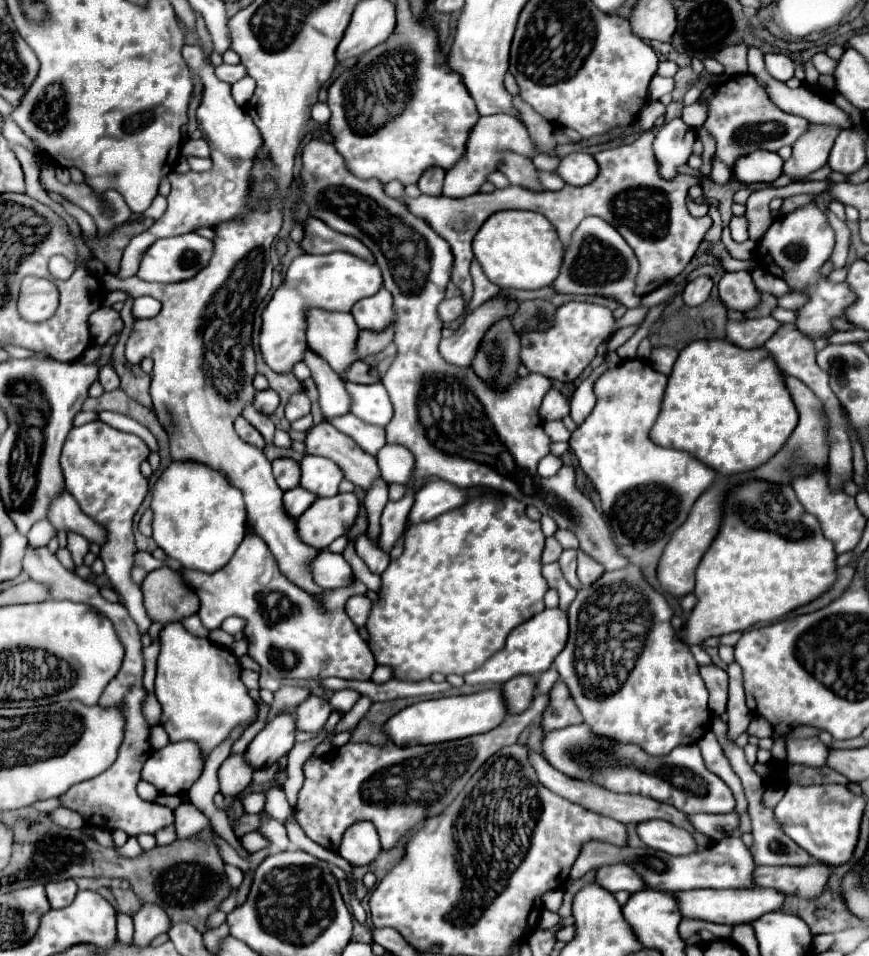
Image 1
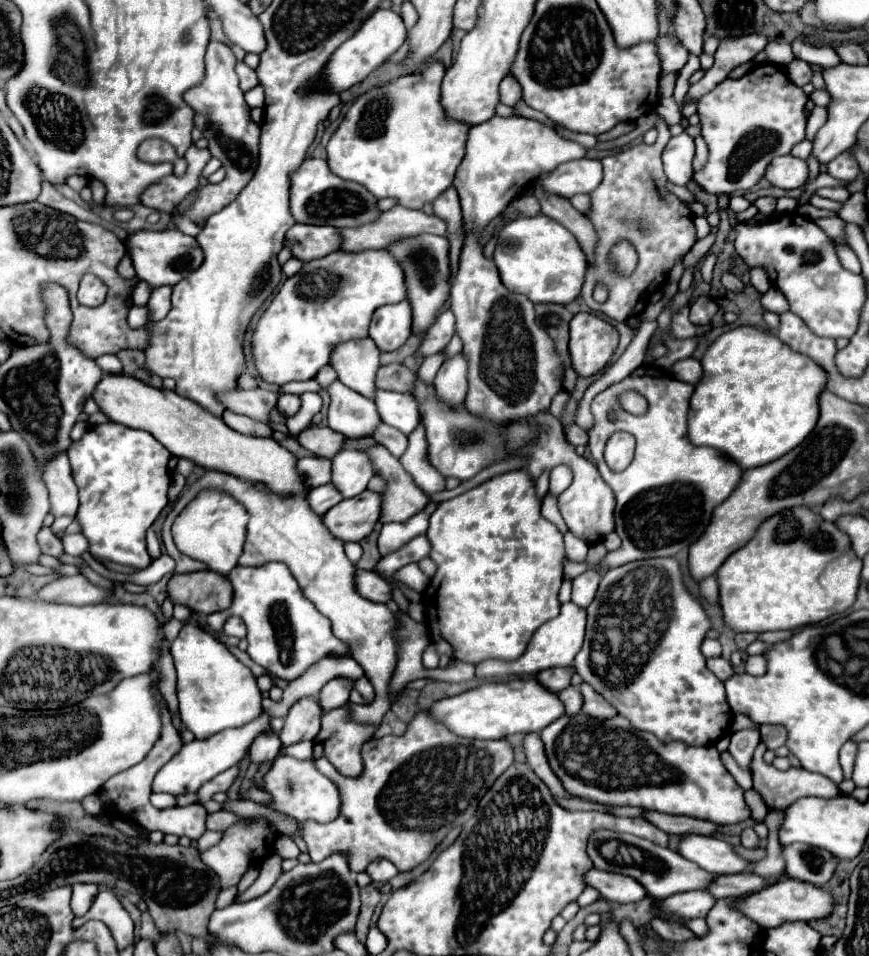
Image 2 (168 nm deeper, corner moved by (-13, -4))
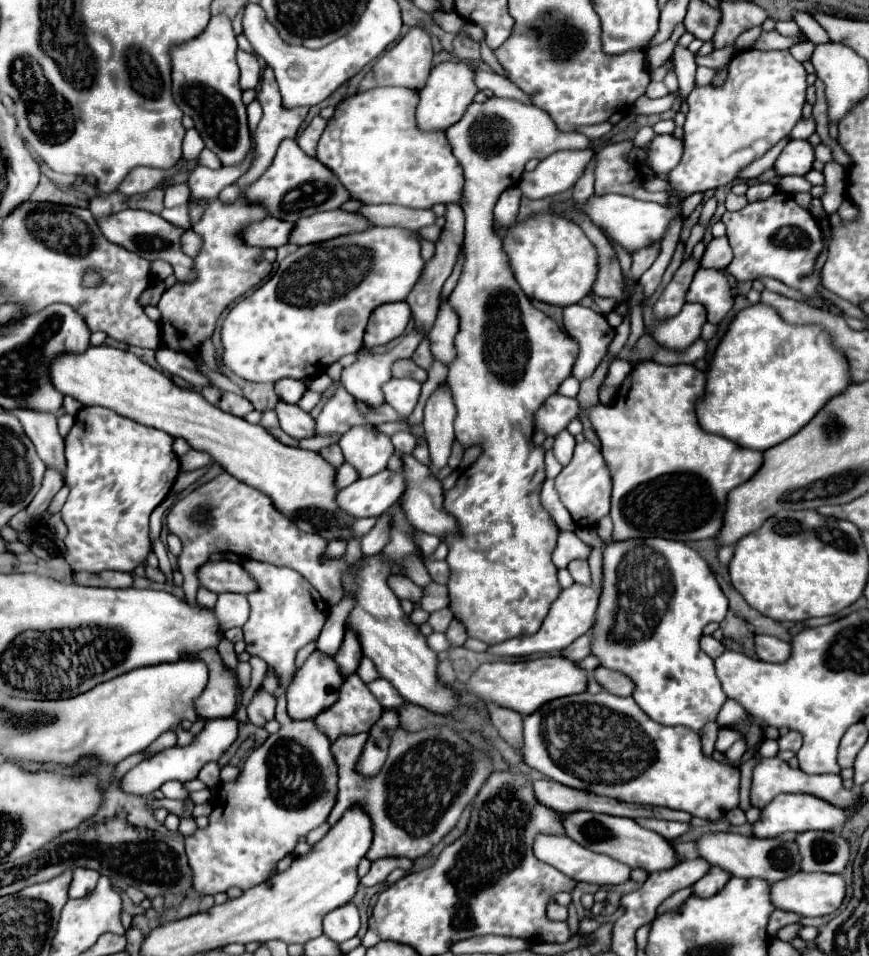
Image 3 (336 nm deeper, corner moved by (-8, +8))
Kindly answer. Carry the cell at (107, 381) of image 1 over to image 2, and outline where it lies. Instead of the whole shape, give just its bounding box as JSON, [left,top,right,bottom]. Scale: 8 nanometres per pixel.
[96,354,122,374]

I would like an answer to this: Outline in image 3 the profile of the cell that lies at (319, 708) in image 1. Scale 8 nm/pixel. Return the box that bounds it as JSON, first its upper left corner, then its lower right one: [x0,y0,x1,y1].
[335,630,363,676]

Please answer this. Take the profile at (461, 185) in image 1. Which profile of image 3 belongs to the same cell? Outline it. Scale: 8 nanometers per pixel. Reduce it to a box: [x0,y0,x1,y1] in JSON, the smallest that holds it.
[445,96,589,644]

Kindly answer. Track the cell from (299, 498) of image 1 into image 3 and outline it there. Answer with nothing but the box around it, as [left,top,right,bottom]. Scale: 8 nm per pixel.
[337,464,359,490]

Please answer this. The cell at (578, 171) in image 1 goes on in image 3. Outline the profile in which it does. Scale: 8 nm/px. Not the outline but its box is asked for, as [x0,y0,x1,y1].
[519,150,591,200]

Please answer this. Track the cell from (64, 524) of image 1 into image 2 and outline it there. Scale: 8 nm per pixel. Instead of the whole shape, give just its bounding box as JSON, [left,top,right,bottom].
[44,454,78,520]

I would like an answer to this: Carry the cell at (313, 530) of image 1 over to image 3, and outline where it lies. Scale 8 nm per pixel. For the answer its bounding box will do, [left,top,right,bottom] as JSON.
[337,470,405,518]

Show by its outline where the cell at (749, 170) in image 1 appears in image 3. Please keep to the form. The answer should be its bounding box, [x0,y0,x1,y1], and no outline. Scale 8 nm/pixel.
[775,140,815,176]

